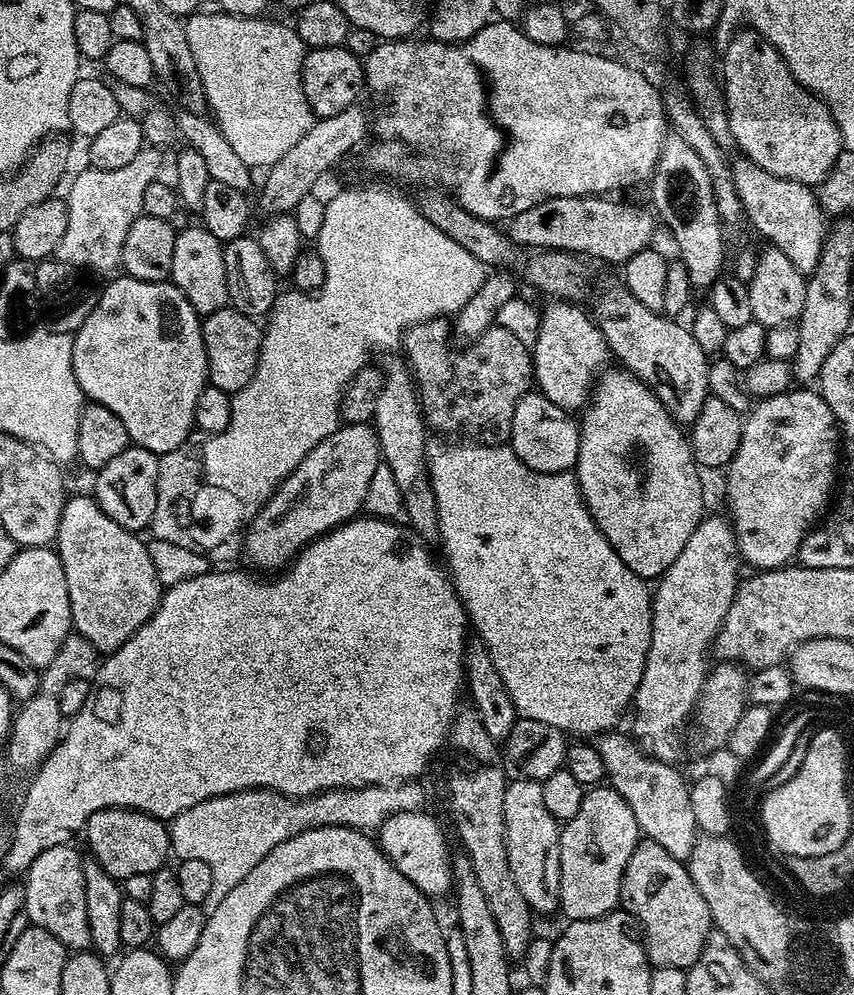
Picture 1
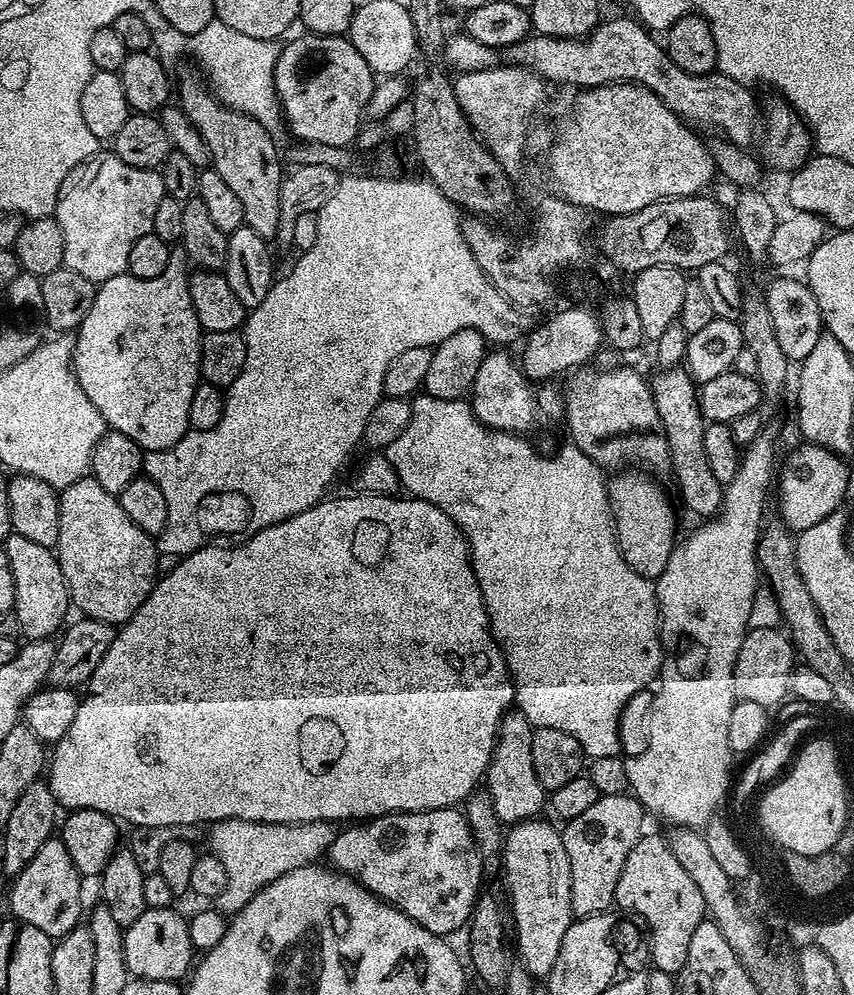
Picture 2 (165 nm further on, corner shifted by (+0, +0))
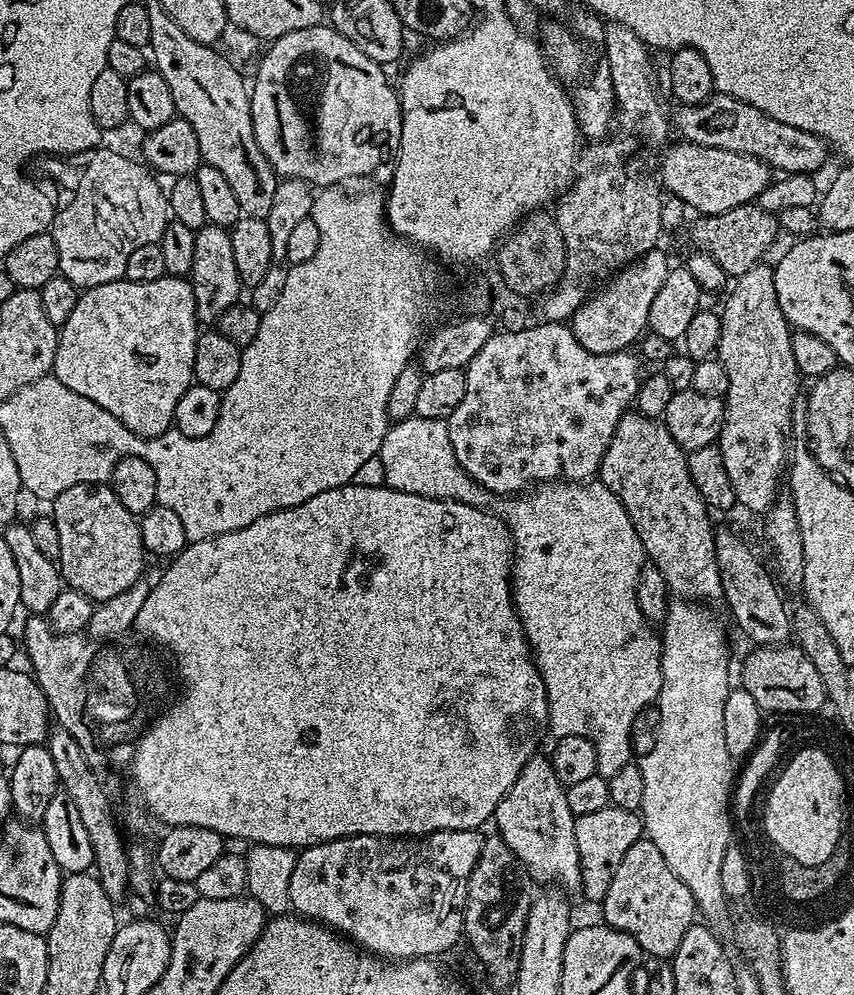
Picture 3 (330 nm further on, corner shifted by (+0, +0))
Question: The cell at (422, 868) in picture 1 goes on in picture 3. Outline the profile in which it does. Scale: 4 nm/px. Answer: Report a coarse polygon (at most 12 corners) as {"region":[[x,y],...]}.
{"region":[[484,836],[303,849],[297,917],[392,962],[461,943]]}

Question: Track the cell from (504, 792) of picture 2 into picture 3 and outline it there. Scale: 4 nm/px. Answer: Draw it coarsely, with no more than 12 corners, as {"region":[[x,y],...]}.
{"region":[[533,754],[495,831],[544,886],[580,886],[576,817]]}

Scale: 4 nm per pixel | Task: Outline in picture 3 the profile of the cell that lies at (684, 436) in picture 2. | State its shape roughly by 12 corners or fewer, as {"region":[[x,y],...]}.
{"region":[[716,532],[723,603],[756,646],[783,644],[790,612],[764,564]]}

